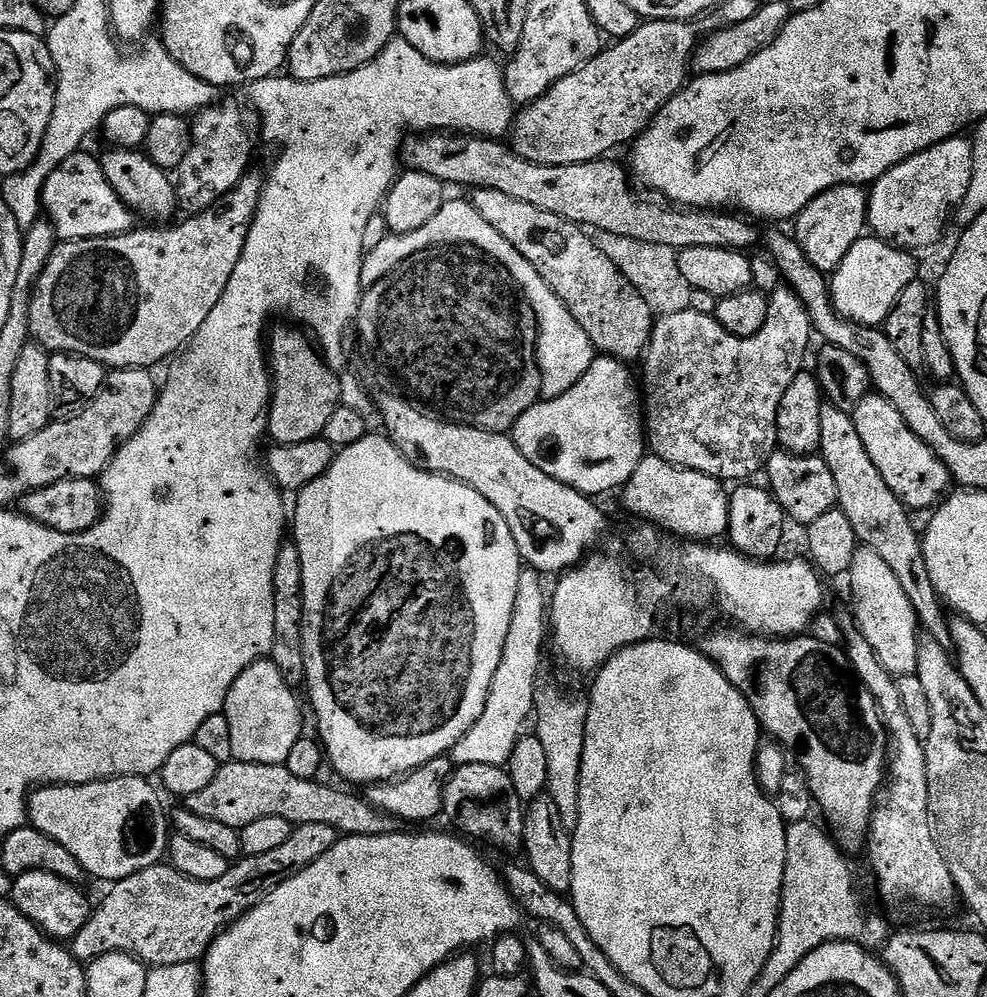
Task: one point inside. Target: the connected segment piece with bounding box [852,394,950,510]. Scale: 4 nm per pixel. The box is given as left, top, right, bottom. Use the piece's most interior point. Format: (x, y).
(918, 478)

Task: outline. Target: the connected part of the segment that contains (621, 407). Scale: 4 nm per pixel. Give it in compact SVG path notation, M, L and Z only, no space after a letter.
M601 355L591 368L565 394L556 399L541 400L526 410L512 429L512 437L520 453L534 462L543 473L556 481L592 498L610 490L621 489L638 462L646 455L646 422L640 388L623 361Z

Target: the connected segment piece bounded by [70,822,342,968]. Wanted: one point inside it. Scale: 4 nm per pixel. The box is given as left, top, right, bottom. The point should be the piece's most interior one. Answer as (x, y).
(159, 916)

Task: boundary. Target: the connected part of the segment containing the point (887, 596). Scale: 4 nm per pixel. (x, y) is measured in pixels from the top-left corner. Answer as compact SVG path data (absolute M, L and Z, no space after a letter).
M857 547L854 562L846 573L847 580L852 587L850 608L856 617L856 627L864 631L864 637L874 646L878 662L882 662L892 676L915 676L922 639L920 620L914 614L914 606L910 606L910 598L906 598L898 578L890 571L890 565L879 554L874 554L874 550Z

